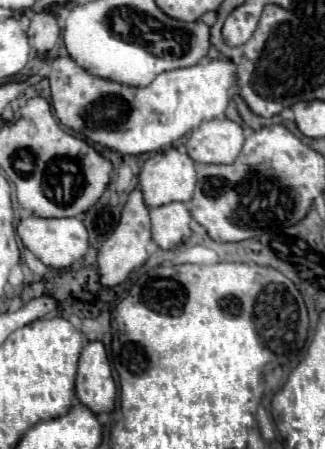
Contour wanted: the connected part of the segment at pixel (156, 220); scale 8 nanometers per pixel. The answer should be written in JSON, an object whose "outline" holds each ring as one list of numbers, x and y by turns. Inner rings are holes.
{"outline":[[182,202,150,208,150,220,152,220,152,240,162,250,178,246,192,234,188,226,192,218,188,214,188,206]]}

